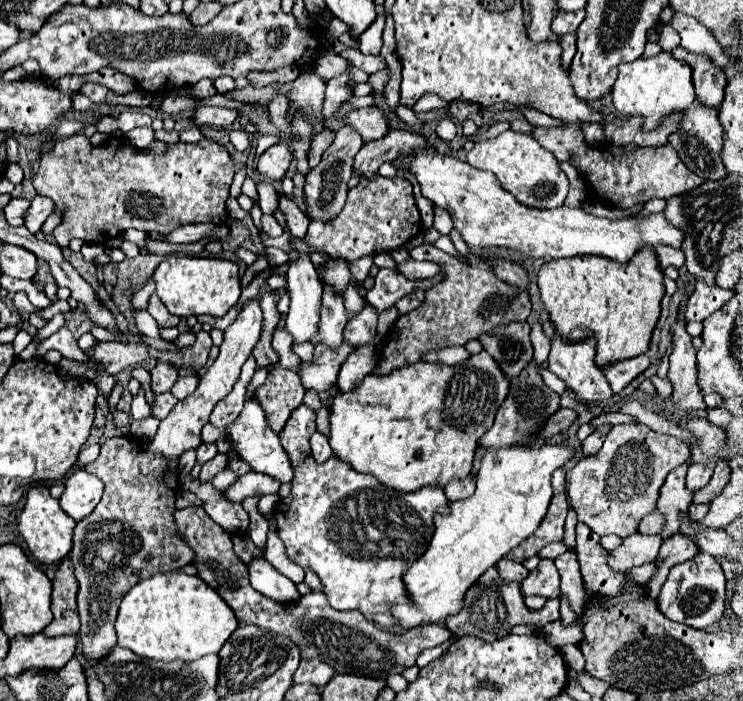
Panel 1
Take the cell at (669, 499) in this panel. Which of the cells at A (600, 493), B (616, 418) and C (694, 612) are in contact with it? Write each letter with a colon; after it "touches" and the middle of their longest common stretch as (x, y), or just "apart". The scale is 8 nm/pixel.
A: touches (664, 482)
B: apart
C: apart

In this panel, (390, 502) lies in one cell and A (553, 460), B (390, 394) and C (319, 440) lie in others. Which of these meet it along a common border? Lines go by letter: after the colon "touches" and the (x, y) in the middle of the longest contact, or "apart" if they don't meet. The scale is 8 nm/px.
A: touches (415, 561)
B: touches (380, 482)
C: touches (320, 462)

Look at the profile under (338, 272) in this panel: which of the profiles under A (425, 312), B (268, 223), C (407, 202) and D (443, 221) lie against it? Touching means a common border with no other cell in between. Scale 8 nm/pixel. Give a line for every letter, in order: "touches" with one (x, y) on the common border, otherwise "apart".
A: apart
B: apart
C: touches (339, 258)
D: apart

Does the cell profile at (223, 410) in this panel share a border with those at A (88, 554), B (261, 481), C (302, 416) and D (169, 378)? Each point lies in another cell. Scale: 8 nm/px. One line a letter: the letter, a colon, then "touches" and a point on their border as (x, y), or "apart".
A: touches (230, 390)
B: apart
C: apart
D: apart

